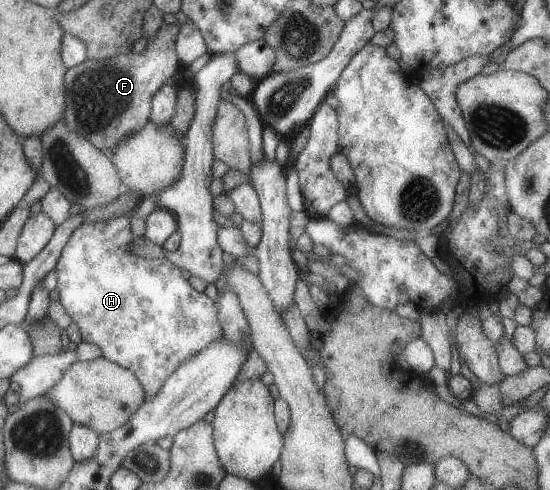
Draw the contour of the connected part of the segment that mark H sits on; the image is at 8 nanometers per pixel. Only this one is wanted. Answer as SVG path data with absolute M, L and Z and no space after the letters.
M124 215L114 217L114 219L108 219L98 223L81 223L74 228L74 231L68 236L66 245L60 252L58 261L55 263L57 284L55 285L56 291L58 291L58 301L63 307L66 315L68 315L70 321L76 325L80 332L82 342L86 342L92 345L96 345L100 351L102 351L102 357L106 358L116 365L120 365L124 369L128 369L136 381L140 383L144 390L145 399L154 397L162 383L168 379L170 373L174 373L174 369L178 365L182 365L186 359L194 357L196 353L200 353L202 349L206 349L210 343L214 343L218 337L222 337L222 329L220 321L218 321L218 311L216 309L215 300L208 298L203 292L197 292L194 290L188 281L180 273L180 269L165 259L150 259L144 257L138 257L130 251L130 243L134 241L134 235L130 231L130 220Z

